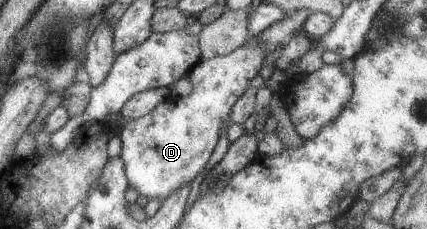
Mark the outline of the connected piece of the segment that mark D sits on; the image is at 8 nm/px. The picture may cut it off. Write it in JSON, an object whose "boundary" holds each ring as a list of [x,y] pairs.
{"boundary":[[[249,37],[242,47],[222,57],[200,60],[190,73],[194,86],[191,94],[170,97],[150,113],[122,126],[120,155],[129,187],[135,187],[148,199],[161,197],[165,200],[180,186],[199,179],[219,140],[223,122],[230,122],[233,105],[250,86],[251,79],[259,74],[267,56],[257,37]]]}

